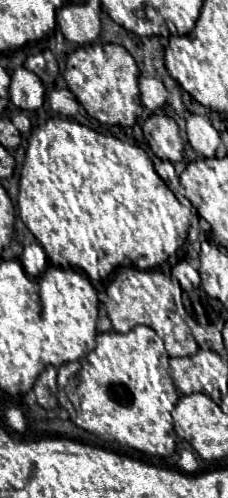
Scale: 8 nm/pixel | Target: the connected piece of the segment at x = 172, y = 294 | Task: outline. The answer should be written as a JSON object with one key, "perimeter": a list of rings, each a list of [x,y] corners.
{"perimeter":[[[119,268],[109,280],[105,291],[99,293],[98,297],[117,332],[127,334],[131,332],[133,326],[145,324],[145,326],[151,326],[163,339],[163,348],[167,348],[165,352],[169,352],[167,356],[193,356],[199,350],[199,346],[193,340],[193,334],[183,318],[185,308],[182,293],[178,281],[158,269],[150,272],[150,270],[137,270],[137,268]]]}

